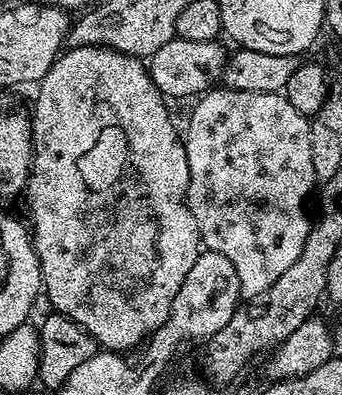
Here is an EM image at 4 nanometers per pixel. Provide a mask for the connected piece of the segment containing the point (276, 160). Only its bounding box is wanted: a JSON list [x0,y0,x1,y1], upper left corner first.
[184,87,316,299]

